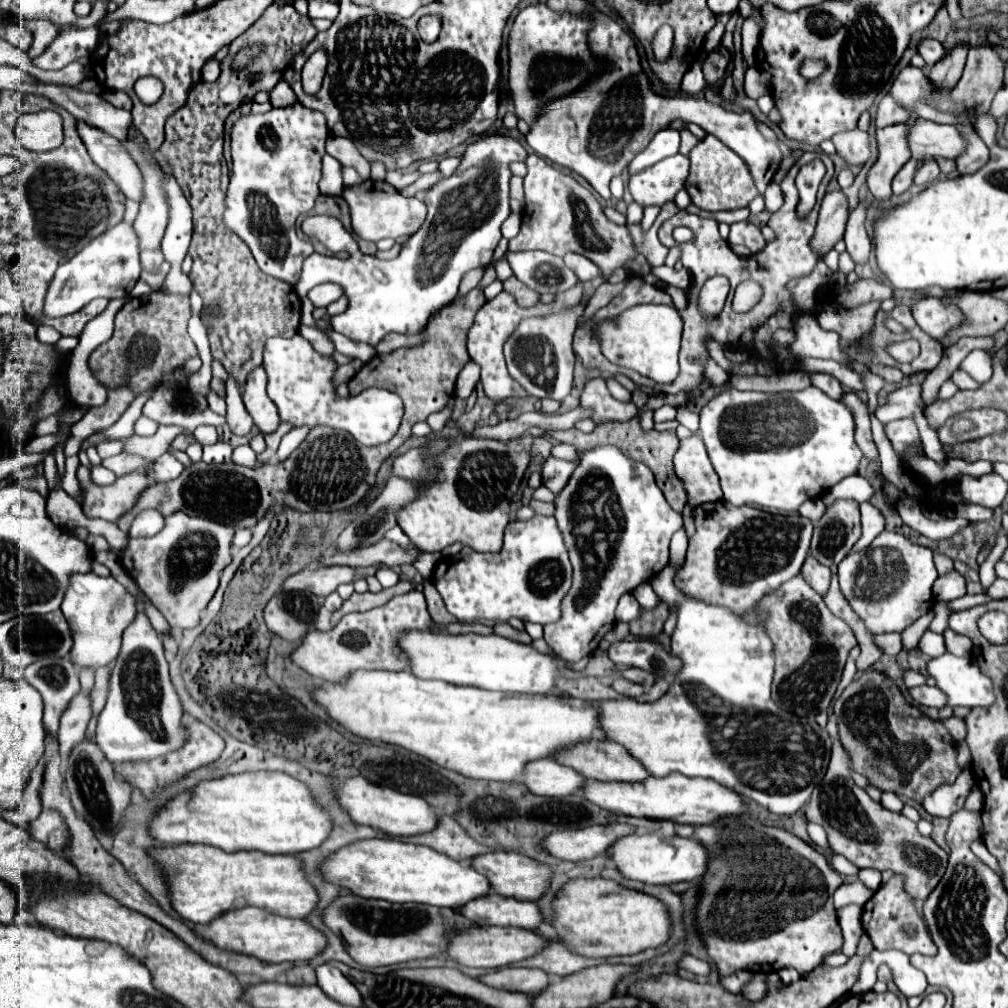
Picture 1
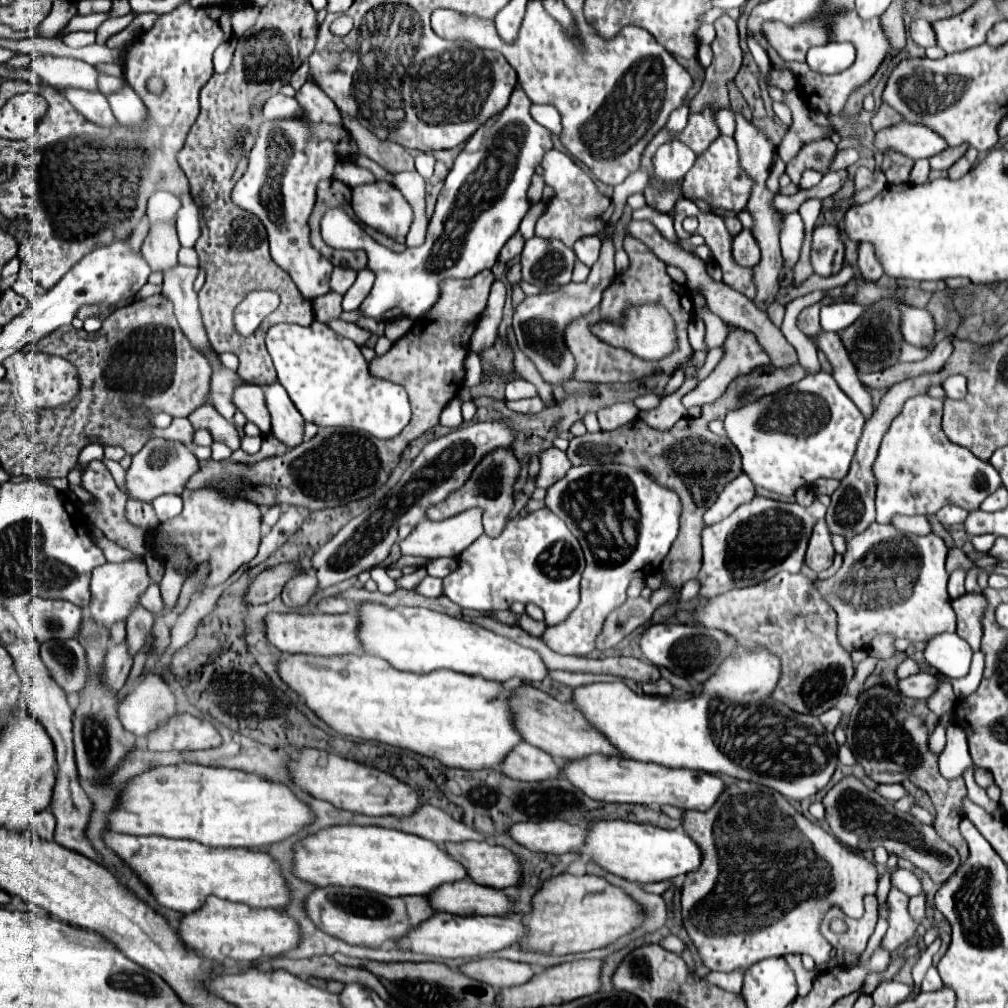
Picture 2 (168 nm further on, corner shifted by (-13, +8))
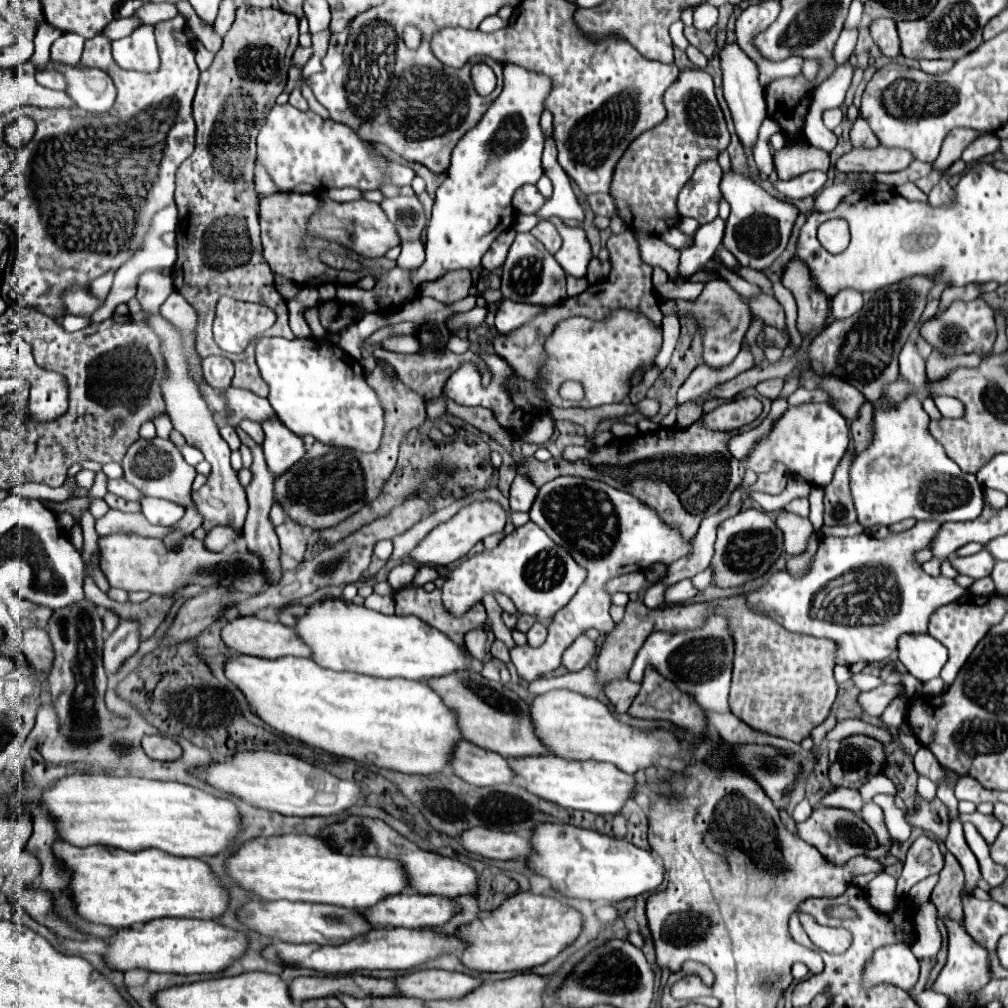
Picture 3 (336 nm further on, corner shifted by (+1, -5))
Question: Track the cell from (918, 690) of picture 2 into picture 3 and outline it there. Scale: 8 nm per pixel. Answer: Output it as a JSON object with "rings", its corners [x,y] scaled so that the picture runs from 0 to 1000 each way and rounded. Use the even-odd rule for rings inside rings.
{"rings":[[[873,680],[865,686],[859,686],[859,688],[851,688],[851,697],[853,701],[865,709],[865,711],[873,711],[875,705],[879,703],[879,699],[891,689],[891,684],[889,680]]]}

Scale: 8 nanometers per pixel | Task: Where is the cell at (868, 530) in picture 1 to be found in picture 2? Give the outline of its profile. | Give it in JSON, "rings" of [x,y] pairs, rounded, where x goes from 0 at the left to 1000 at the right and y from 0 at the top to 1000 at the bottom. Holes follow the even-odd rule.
{"rings":[[[919,391],[910,392],[899,397],[895,409],[885,417],[885,423],[875,437],[871,454],[867,458],[867,472],[871,478],[871,488],[869,488],[869,518],[871,520],[883,520],[885,510],[895,510],[895,512],[929,510],[931,504],[935,504],[937,500],[948,500],[958,506],[970,506],[974,496],[994,482],[994,474],[990,472],[990,466],[984,464],[982,458],[968,454],[962,446],[950,440],[944,440],[937,433],[935,423],[933,423],[937,397],[938,394],[926,395]]]}

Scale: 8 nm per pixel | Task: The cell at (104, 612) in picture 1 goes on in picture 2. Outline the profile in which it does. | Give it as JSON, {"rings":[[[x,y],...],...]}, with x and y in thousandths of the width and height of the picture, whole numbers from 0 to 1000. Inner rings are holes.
{"rings":[[[121,558],[121,560],[101,560],[91,567],[91,595],[89,595],[89,613],[103,623],[111,623],[115,617],[125,617],[131,605],[137,603],[141,587],[147,583],[149,573],[141,558]]]}

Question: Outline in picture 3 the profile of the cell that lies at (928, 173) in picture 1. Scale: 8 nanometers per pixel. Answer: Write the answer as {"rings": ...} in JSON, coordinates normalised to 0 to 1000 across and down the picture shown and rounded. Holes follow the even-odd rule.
{"rings":[[[944,128],[944,132],[940,132],[940,136],[937,138],[931,158],[927,160],[927,168],[938,170],[948,158],[952,158],[954,150],[972,134],[974,132],[968,132],[968,128]]]}

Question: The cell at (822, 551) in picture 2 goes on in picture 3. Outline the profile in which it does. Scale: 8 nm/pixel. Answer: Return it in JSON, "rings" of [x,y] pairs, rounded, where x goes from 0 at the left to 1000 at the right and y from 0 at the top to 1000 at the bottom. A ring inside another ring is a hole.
{"rings":[[[774,507],[772,509],[770,521],[778,529],[780,549],[786,549],[786,551],[796,549],[800,545],[800,537],[802,537],[802,533],[808,527],[804,515],[798,515],[798,513],[782,509],[782,507]]]}

